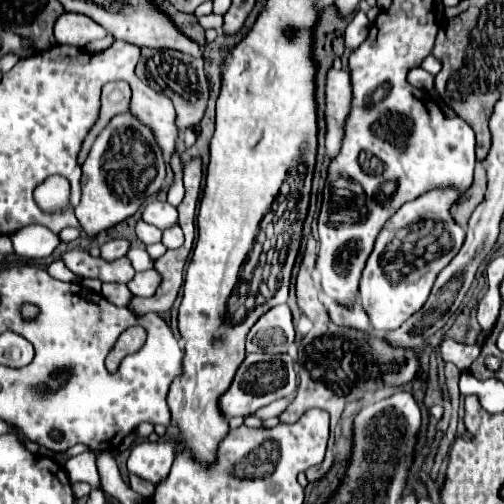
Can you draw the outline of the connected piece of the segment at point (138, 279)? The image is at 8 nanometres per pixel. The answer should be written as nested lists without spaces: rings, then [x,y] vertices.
[[[156,270],[136,272],[136,276],[126,286],[134,296],[150,296],[158,288],[158,272]]]

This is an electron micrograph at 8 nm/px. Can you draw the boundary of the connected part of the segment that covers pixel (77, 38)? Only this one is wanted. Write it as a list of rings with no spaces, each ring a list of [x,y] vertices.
[[[64,12],[56,20],[54,36],[56,36],[58,44],[70,44],[70,46],[84,48],[88,42],[100,40],[104,36],[104,28],[84,14]]]

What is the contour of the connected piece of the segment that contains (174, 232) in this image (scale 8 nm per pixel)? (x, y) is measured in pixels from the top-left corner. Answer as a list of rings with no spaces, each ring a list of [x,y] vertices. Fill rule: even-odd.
[[[178,224],[162,230],[162,244],[166,248],[178,248],[178,246],[182,246],[182,242],[184,242],[184,234]]]

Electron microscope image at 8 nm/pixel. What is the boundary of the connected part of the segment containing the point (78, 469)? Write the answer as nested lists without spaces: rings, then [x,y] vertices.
[[[82,452],[66,462],[70,482],[88,482],[92,488],[100,488],[100,476],[96,470],[96,458],[92,452]]]

